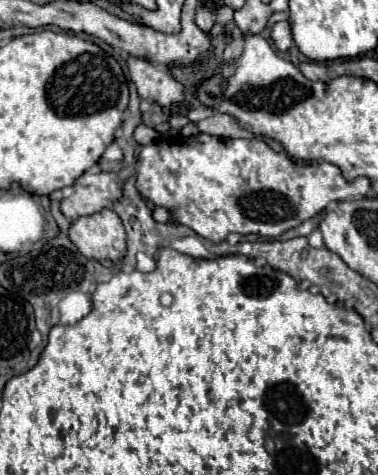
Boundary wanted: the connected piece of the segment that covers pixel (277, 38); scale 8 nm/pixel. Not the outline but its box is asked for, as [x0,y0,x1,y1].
[270,21,292,51]

